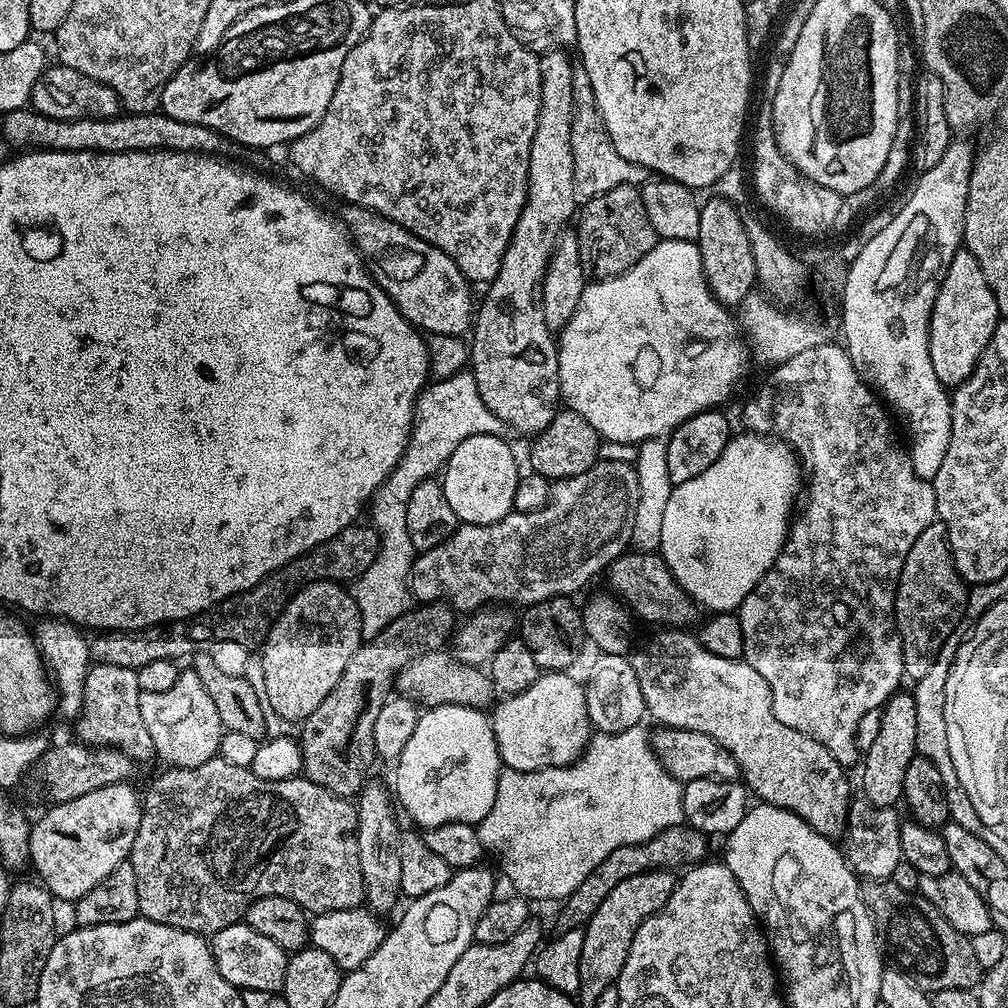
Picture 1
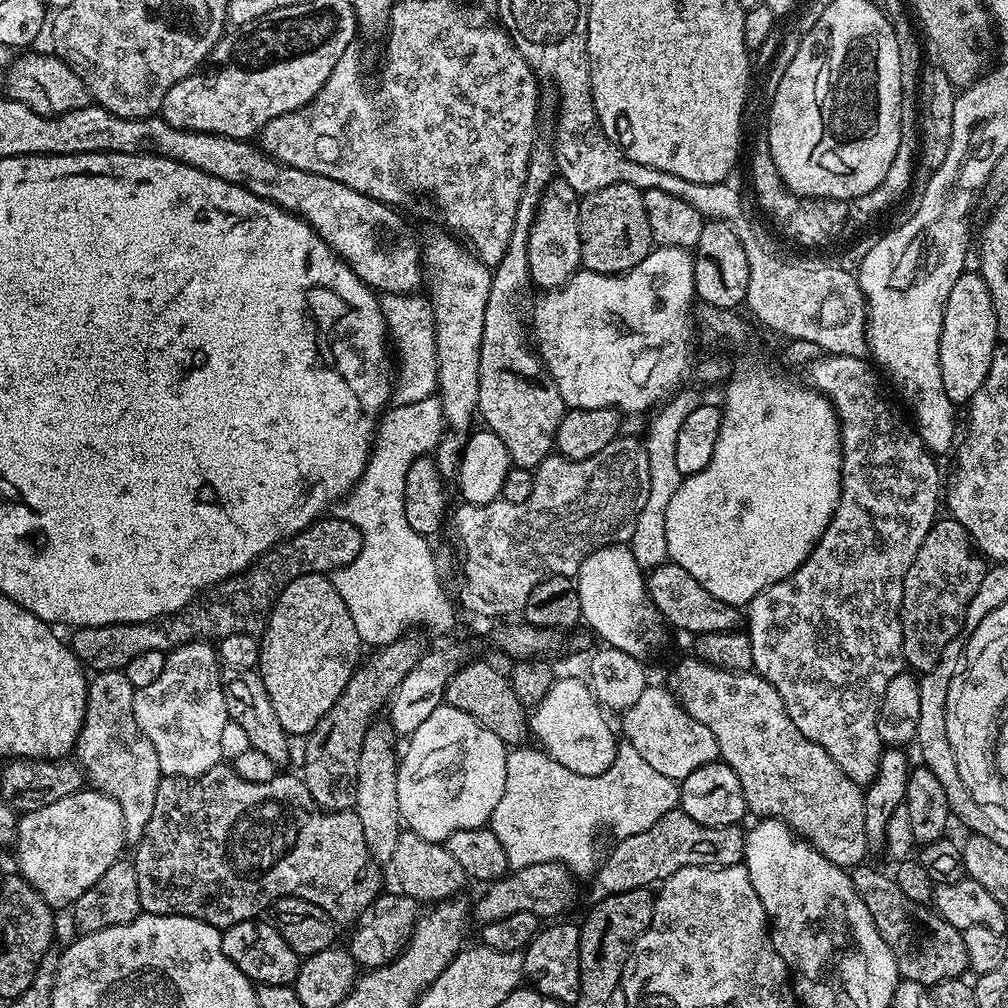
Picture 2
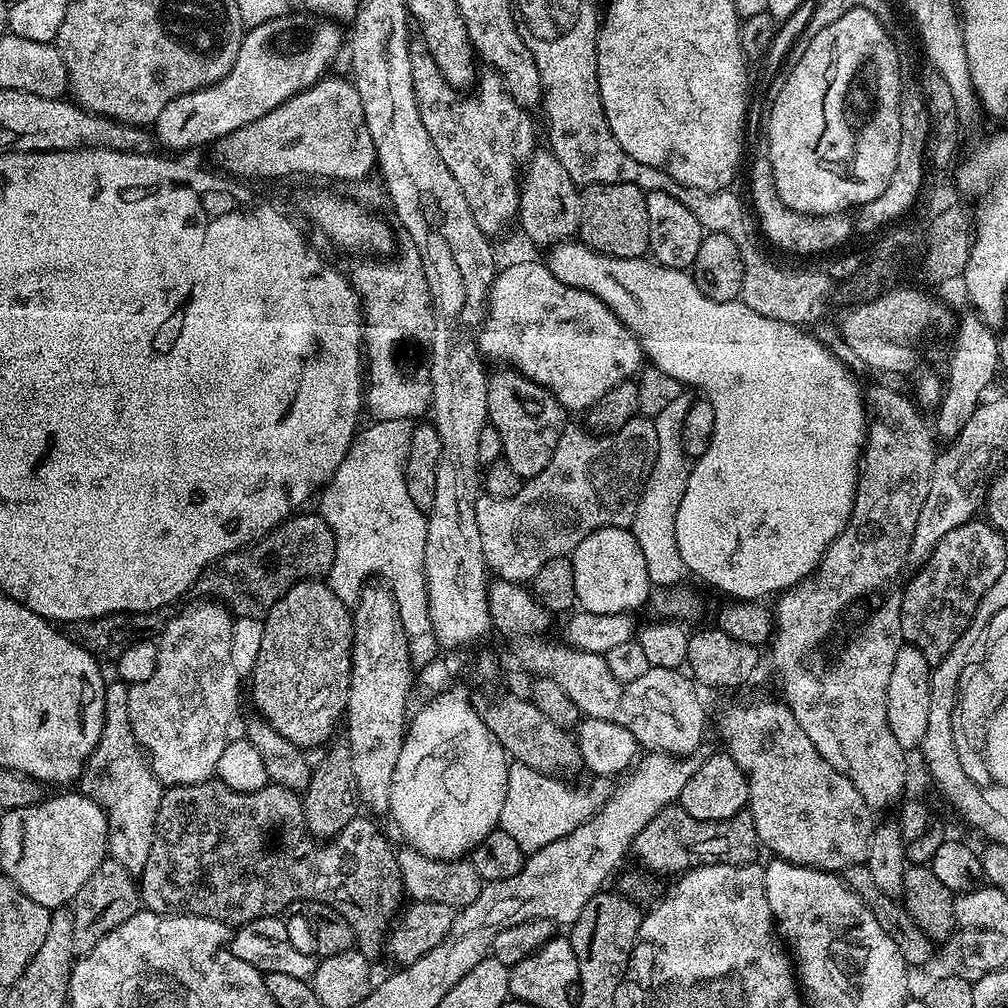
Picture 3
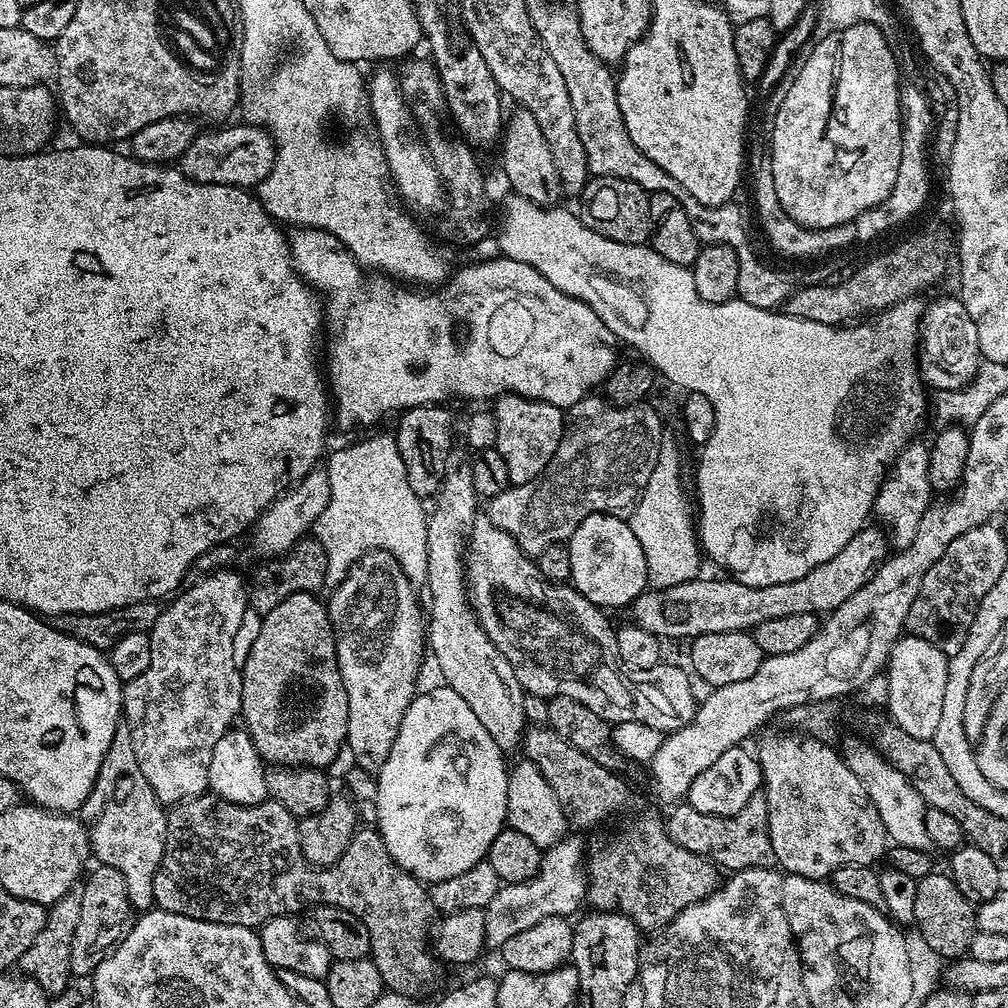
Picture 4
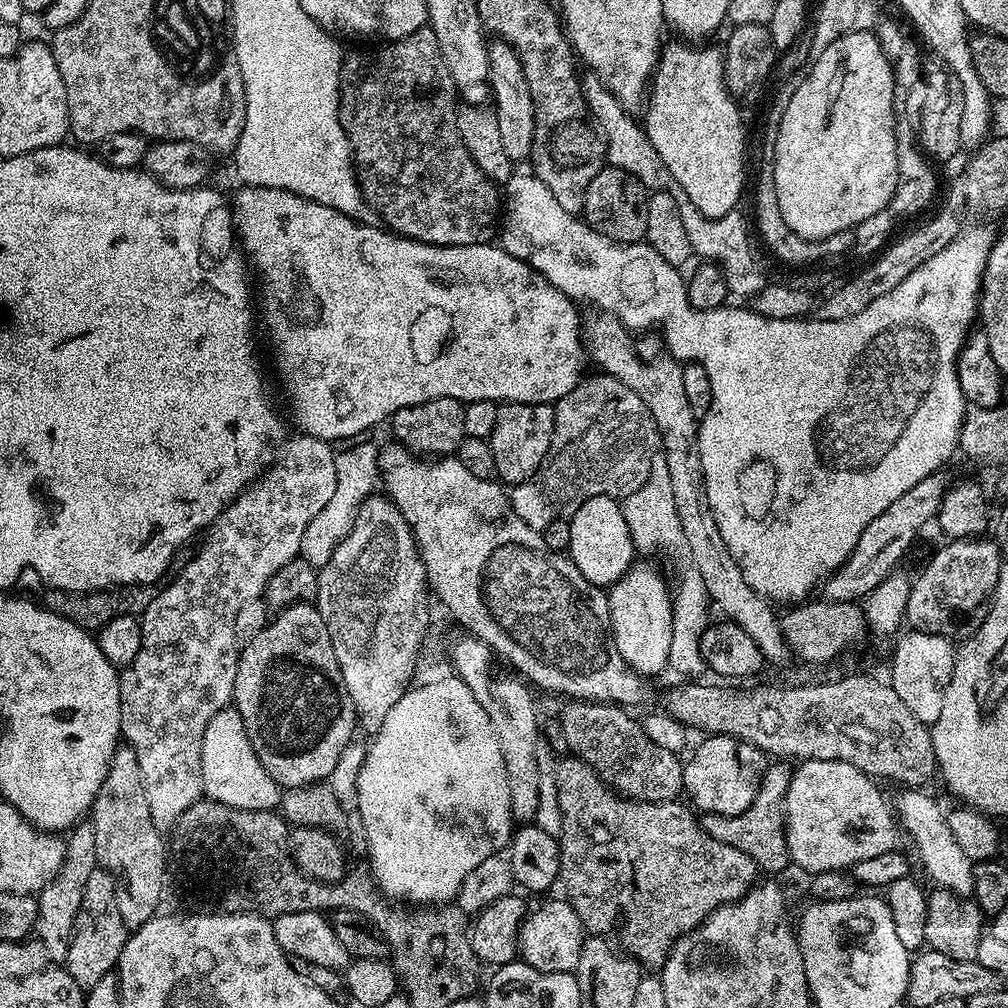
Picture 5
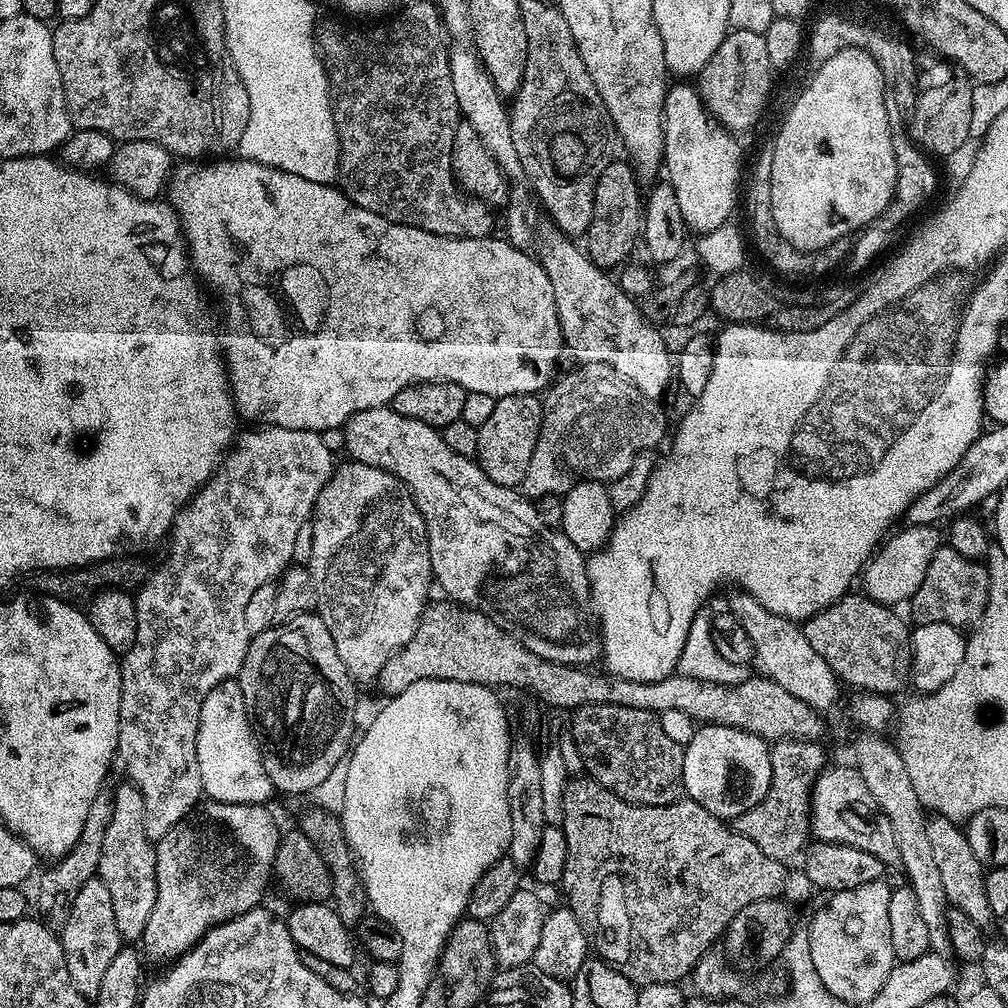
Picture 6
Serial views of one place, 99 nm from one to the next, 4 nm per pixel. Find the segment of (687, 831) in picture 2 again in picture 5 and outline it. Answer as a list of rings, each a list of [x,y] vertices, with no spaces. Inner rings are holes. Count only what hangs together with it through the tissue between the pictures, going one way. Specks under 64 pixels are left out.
[[[769,763],[758,794],[745,812],[738,816],[708,814],[702,820],[706,834],[710,834],[710,838],[718,838],[718,842],[726,842],[726,846],[734,846],[736,850],[742,850],[742,854],[750,854],[757,867],[763,871],[765,868],[768,874],[776,874],[772,872],[780,872],[790,864],[784,837],[784,796],[792,781],[793,769],[787,768],[784,764],[787,763]]]

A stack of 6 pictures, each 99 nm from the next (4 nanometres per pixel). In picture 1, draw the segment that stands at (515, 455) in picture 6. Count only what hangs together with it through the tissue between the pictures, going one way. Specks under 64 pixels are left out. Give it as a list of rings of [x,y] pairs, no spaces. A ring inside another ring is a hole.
[[[551,48],[548,52],[539,53],[540,77],[542,78],[542,98],[538,106],[538,126],[534,130],[534,142],[530,146],[530,166],[528,167],[528,193],[526,202],[522,206],[522,214],[518,214],[518,222],[512,231],[510,242],[506,246],[506,254],[502,254],[502,266],[498,266],[498,274],[487,285],[488,293],[484,301],[479,301],[474,312],[474,323],[470,329],[470,371],[474,382],[478,386],[478,394],[482,402],[509,429],[516,432],[525,432],[528,438],[535,437],[536,433],[546,430],[550,422],[557,414],[560,398],[560,375],[558,374],[558,344],[554,339],[554,333],[546,326],[546,314],[542,314],[542,282],[546,274],[546,266],[552,257],[552,251],[560,238],[561,232],[569,227],[568,219],[575,217],[578,212],[578,197],[574,190],[574,152],[570,150],[570,130],[572,129],[572,115],[574,114],[574,60],[568,57],[569,53],[563,48]]]

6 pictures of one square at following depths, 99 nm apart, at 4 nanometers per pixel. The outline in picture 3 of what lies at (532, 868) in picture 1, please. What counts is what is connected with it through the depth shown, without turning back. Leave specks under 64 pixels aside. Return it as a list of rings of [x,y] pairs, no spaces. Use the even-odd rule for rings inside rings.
[[[509,763],[499,831],[510,834],[526,854],[542,850],[542,846],[550,846],[550,842],[558,842],[558,838],[566,838],[579,824],[590,819],[598,807],[594,793],[584,788],[571,788],[568,784],[571,783],[530,770],[525,764]]]

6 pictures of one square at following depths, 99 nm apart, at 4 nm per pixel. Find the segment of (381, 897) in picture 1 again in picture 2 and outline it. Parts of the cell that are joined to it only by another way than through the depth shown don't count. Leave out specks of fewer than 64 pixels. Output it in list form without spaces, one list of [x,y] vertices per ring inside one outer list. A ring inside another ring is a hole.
[[[373,722],[366,730],[366,738],[362,742],[362,754],[358,754],[358,786],[356,787],[356,807],[358,822],[362,822],[362,835],[366,837],[366,846],[377,865],[391,865],[394,858],[394,846],[398,846],[398,838],[402,831],[402,821],[398,810],[398,737],[386,722]]]

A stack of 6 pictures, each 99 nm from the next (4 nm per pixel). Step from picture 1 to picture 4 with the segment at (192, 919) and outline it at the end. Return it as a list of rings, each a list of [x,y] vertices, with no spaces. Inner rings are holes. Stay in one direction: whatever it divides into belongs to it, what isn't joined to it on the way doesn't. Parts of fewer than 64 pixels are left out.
[[[197,794],[191,798],[181,799],[176,803],[180,804],[167,809],[168,825],[166,826],[164,857],[154,874],[155,907],[159,911],[182,914],[195,920],[205,920],[215,924],[246,926],[256,930],[259,929],[261,924],[270,922],[270,918],[278,918],[279,916],[295,917],[300,914],[296,912],[302,911],[303,908],[310,907],[309,909],[311,909],[313,906],[329,904],[335,908],[350,910],[359,918],[362,926],[366,926],[366,930],[370,930],[370,959],[374,962],[374,966],[378,966],[378,974],[382,974],[382,982],[387,991],[398,992],[403,996],[417,994],[416,992],[422,991],[435,978],[438,960],[430,951],[430,933],[433,931],[434,921],[438,916],[437,908],[432,901],[429,889],[425,887],[421,880],[417,876],[411,876],[405,868],[398,866],[398,862],[394,862],[394,858],[390,858],[390,850],[386,850],[386,842],[380,837],[379,831],[375,827],[361,827],[354,833],[350,846],[346,846],[346,854],[342,854],[342,858],[338,858],[338,862],[334,862],[328,868],[314,868],[302,854],[300,826],[297,817],[292,816],[290,810],[286,810],[286,806],[282,806],[275,798],[266,799],[261,804],[235,804],[215,794]]]

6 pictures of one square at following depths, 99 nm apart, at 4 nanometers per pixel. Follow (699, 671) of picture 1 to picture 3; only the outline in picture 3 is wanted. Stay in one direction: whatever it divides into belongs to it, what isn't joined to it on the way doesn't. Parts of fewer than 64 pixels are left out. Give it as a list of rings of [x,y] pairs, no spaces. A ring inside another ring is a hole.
[[[776,700],[732,704],[720,716],[723,747],[748,779],[746,808],[752,814],[754,826],[762,833],[763,843],[772,844],[773,857],[821,872],[840,874],[850,866],[865,863],[874,827],[873,809],[869,808],[862,794],[858,794],[854,782],[834,770],[834,766],[814,750],[814,742],[806,738],[802,726],[798,726],[798,718],[794,718],[787,704]]]

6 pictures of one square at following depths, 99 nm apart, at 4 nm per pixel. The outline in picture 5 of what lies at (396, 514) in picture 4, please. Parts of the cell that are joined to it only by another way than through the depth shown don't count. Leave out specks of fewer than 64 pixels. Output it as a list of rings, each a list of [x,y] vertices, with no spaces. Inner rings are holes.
[[[364,442],[353,443],[351,446],[348,446],[353,446],[353,448],[348,448],[345,452],[342,452],[342,450],[336,452],[336,485],[334,486],[334,494],[330,498],[330,502],[326,502],[326,506],[322,506],[322,510],[318,510],[318,514],[314,514],[310,526],[306,526],[306,534],[302,534],[300,556],[306,562],[310,562],[313,570],[324,568],[330,562],[334,550],[344,541],[346,534],[352,529],[352,523],[356,520],[360,507],[369,496],[377,491],[378,485],[381,483],[380,454],[377,445],[360,443]]]

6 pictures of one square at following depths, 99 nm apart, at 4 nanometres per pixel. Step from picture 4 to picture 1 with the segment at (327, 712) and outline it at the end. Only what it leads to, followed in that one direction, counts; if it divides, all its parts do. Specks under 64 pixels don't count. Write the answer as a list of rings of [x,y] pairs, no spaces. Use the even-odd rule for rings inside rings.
[[[315,580],[298,591],[290,598],[282,614],[272,623],[270,634],[264,639],[262,651],[259,653],[265,674],[265,694],[263,699],[274,714],[291,722],[303,722],[318,706],[322,706],[326,694],[338,686],[338,678],[342,678],[342,670],[350,663],[350,658],[360,649],[362,622],[360,611],[356,605],[355,595],[348,592],[343,583],[334,580]]]

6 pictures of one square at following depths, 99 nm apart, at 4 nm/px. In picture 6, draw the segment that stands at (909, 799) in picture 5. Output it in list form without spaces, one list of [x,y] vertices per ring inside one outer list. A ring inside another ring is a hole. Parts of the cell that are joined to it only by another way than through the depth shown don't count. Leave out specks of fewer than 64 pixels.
[[[945,816],[929,819],[928,833],[930,846],[934,846],[934,862],[942,873],[942,886],[946,886],[946,898],[953,909],[963,912],[967,918],[976,923],[980,929],[988,930],[994,917],[990,910],[990,902],[986,902],[986,886],[984,885],[985,865],[974,858],[974,850],[970,850],[970,842],[963,827],[957,826]]]

